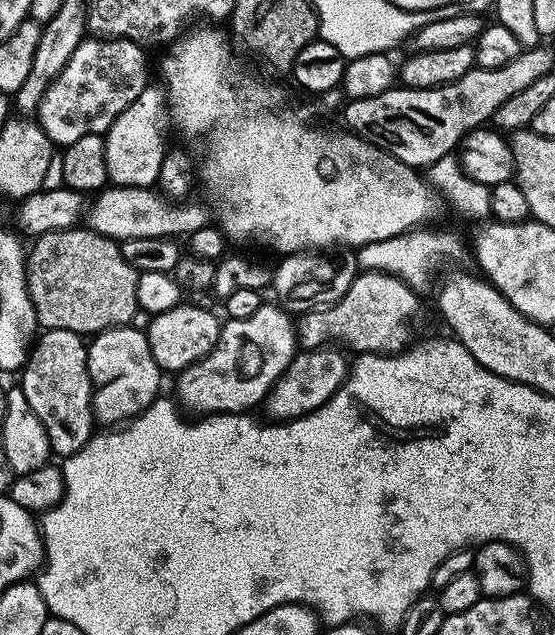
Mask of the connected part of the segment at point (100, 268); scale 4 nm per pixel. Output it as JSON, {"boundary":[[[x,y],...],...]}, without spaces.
{"boundary":[[[74,229],[47,233],[34,243],[37,244],[27,255],[29,292],[35,305],[37,322],[45,331],[66,331],[82,337],[96,337],[134,322],[133,318],[139,315],[139,273],[123,257],[121,244],[117,240],[88,229]]]}

